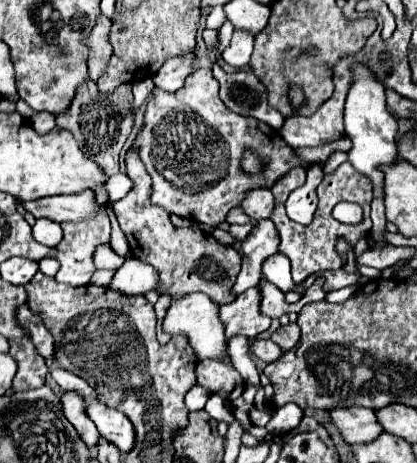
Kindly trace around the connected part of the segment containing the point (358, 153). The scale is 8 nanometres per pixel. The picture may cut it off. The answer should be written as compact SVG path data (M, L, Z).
M353 65L353 83L347 95L345 103L345 133L353 141L353 147L347 153L347 161L367 177L371 173L371 183L373 183L373 209L371 209L371 239L375 245L385 245L387 241L381 237L385 231L385 215L383 215L383 171L381 165L393 165L399 159L397 153L397 119L387 111L385 103L385 89L383 85L373 77L373 71L363 69L363 65Z

